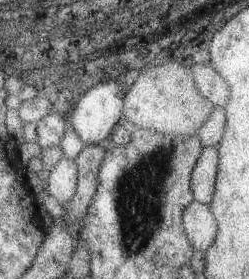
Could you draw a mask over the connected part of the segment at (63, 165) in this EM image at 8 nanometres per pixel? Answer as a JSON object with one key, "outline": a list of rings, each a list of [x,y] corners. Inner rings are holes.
{"outline":[[[62,158],[48,171],[49,175],[45,184],[47,192],[64,208],[75,193],[77,179],[75,163]]]}

